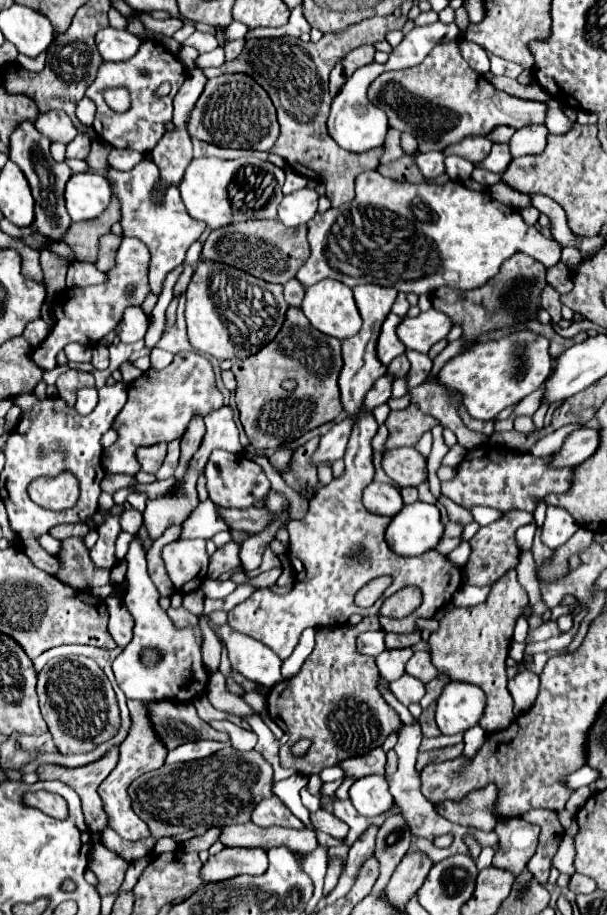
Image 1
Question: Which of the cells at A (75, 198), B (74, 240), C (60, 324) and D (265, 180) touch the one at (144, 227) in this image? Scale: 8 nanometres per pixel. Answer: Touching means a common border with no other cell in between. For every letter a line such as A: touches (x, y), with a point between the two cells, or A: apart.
A: touches (110, 184)
B: touches (120, 206)
C: touches (149, 257)
D: touches (187, 209)

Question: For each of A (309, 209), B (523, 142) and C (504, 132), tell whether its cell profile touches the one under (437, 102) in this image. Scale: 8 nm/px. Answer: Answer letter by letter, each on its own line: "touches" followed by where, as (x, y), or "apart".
A: apart
B: touches (530, 124)
C: touches (501, 124)

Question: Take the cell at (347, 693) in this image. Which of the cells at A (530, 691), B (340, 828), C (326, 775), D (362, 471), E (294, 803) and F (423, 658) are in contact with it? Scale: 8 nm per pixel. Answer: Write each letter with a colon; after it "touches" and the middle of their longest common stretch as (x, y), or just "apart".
A: apart
B: apart
C: touches (328, 767)
D: touches (377, 618)
E: touches (302, 774)
F: apart

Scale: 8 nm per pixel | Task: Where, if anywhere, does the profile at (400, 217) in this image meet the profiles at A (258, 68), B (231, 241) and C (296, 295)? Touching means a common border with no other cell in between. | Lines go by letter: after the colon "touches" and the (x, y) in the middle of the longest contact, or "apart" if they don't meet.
A: touches (354, 187)
B: touches (309, 248)
C: touches (300, 282)

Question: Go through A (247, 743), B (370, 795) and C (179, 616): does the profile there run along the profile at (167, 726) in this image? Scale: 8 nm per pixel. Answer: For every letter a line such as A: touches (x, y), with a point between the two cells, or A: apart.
A: touches (219, 730)
B: apart
C: apart

